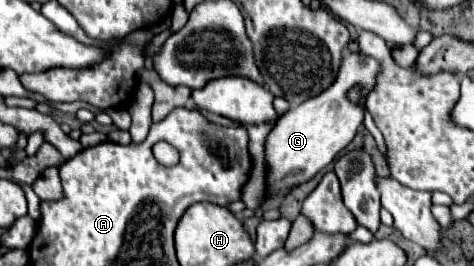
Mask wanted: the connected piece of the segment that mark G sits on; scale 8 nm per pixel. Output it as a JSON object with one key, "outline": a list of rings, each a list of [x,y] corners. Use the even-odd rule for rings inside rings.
{"outline":[[[360,51],[348,53],[342,59],[336,81],[326,91],[322,91],[322,95],[306,99],[306,103],[300,103],[298,107],[282,115],[282,119],[278,121],[278,125],[268,135],[266,141],[266,159],[270,167],[268,181],[272,185],[270,197],[286,195],[292,189],[292,185],[300,185],[312,179],[320,169],[332,163],[336,155],[354,139],[364,121],[366,95],[376,87],[380,71],[382,67],[378,59],[364,55]],[[354,87],[360,89],[358,103],[348,99],[348,91]]]}

